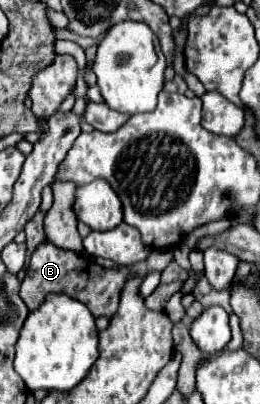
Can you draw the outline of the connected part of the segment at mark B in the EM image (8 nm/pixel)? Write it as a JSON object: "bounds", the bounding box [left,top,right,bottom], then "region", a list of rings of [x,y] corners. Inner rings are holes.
{"bounds":[21,239,173,317],"region":[[[45,239],[43,243],[37,245],[37,249],[33,251],[33,255],[29,259],[29,267],[27,267],[25,279],[21,283],[21,299],[25,301],[25,305],[29,309],[37,309],[49,293],[65,293],[65,295],[81,301],[83,305],[87,305],[89,311],[93,313],[93,317],[101,317],[101,315],[113,317],[119,307],[121,287],[131,273],[133,275],[147,275],[155,269],[163,271],[171,261],[173,261],[171,249],[153,249],[151,255],[147,257],[147,261],[137,263],[133,267],[121,267],[117,271],[117,269],[105,269],[105,267],[97,265],[95,273],[87,273],[87,265],[89,265],[87,259],[83,259],[77,253],[63,251],[57,245],[49,245],[49,241]]]}

